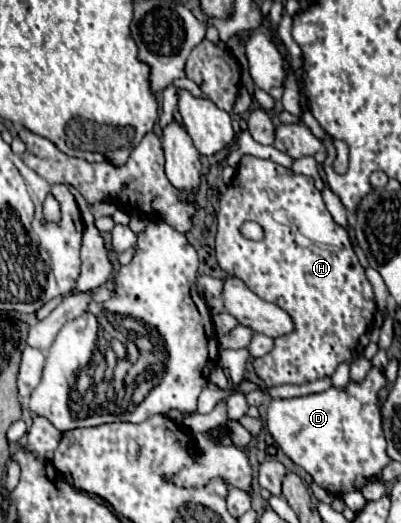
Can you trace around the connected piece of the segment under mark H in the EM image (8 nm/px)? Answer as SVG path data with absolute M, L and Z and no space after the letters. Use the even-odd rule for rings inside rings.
M250 155L242 157L236 177L218 201L218 265L228 275L242 279L260 299L282 307L294 321L290 335L276 337L274 349L252 361L256 375L266 387L304 385L332 377L340 363L352 359L360 337L374 327L374 291L352 245L339 250L323 243L312 245L312 241L288 221L284 209L308 209L304 205L310 205L310 209L326 209L312 177L298 177L278 163ZM280 209L282 212L274 217L274 211ZM244 221L260 223L264 239L250 241L242 237L240 225Z

